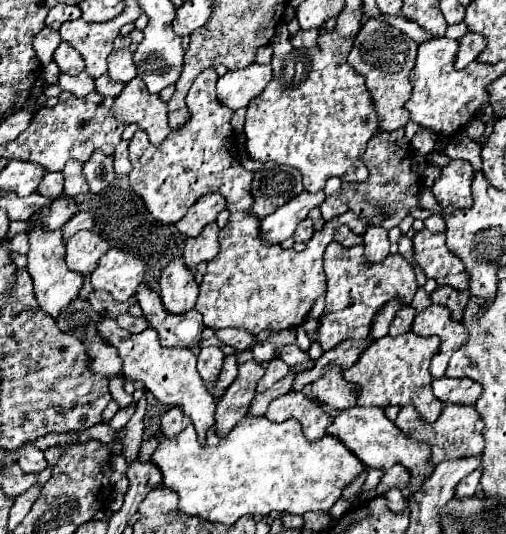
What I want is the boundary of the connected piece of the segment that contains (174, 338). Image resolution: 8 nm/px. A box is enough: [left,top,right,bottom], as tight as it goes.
[135,284,203,348]

